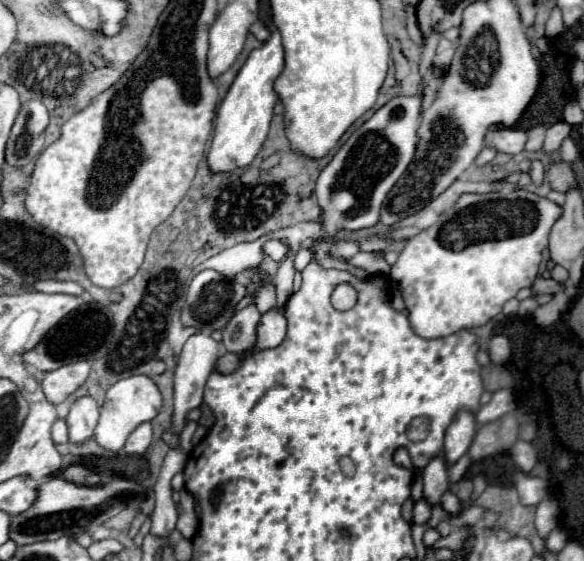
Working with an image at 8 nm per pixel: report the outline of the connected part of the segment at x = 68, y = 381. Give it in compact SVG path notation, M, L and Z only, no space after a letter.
M75 361L63 365L55 371L45 373L43 377L43 391L51 403L61 403L67 399L75 389L79 389L91 371L89 361Z

